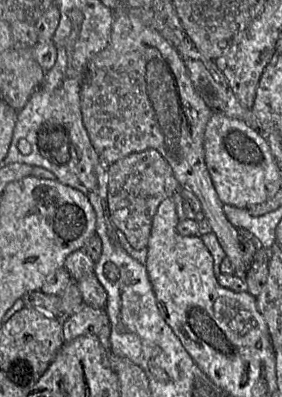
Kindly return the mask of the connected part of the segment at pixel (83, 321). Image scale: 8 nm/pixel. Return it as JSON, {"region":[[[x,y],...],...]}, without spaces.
{"region":[[[83,304],[79,311],[62,323],[65,343],[83,335],[98,335],[110,320],[105,308],[94,308]]]}

